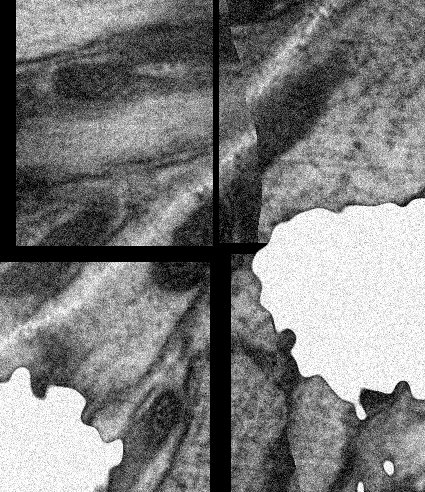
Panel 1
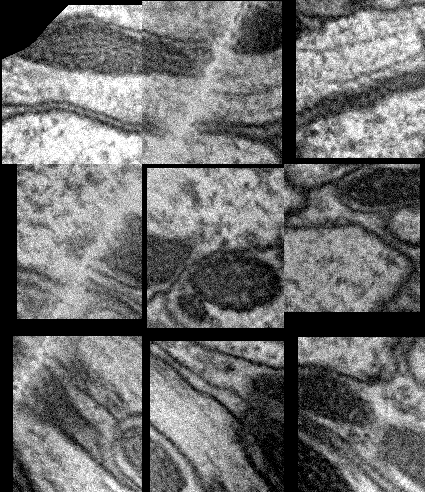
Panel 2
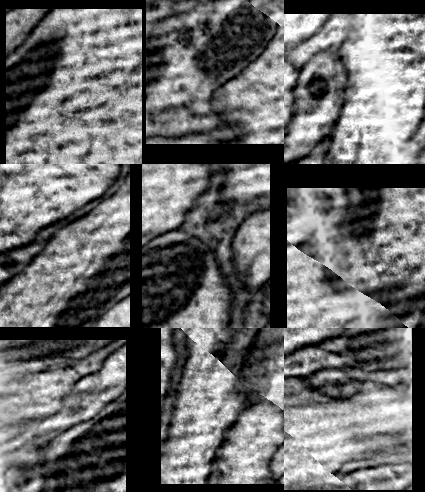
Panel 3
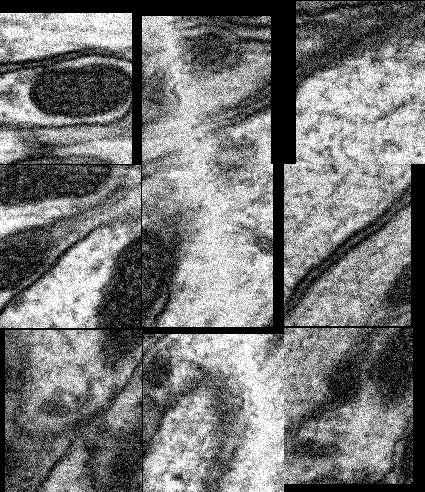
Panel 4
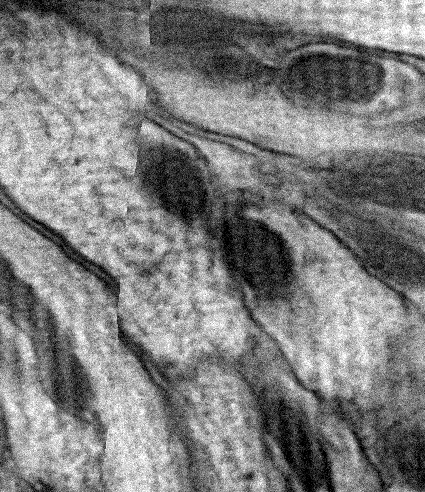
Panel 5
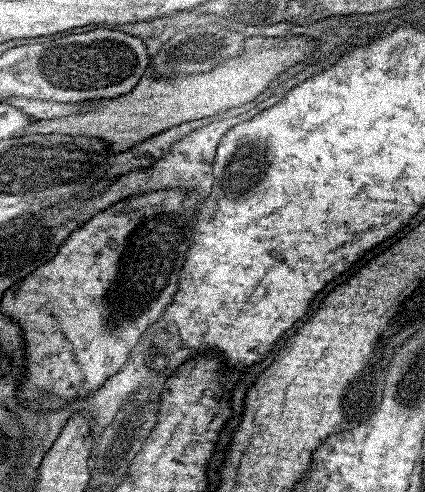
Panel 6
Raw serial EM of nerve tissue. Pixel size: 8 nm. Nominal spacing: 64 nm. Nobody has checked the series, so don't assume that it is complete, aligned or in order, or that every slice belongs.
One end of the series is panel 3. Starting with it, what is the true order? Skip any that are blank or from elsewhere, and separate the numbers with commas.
3, 1, 2, 5, 6, 4

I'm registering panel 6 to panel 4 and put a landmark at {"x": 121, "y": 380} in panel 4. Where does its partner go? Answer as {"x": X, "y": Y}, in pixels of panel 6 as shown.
{"x": 114, "y": 367}

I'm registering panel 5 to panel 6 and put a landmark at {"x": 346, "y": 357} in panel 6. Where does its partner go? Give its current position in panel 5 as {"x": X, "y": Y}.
{"x": 80, "y": 341}

